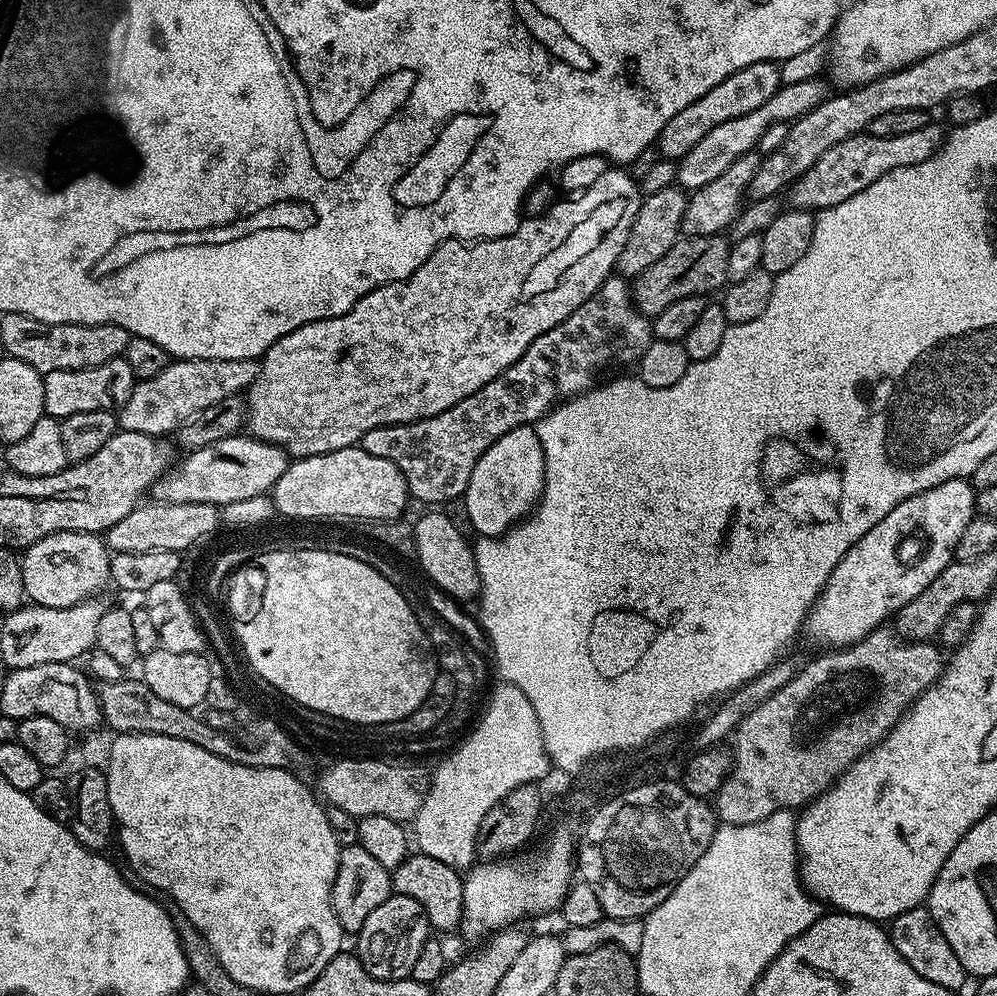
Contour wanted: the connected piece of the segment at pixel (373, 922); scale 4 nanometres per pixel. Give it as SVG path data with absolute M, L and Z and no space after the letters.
M389 896L360 928L355 937L355 955L360 957L362 966L379 980L406 980L411 977L412 967L418 959L418 950L430 938L430 921L424 908L409 896Z

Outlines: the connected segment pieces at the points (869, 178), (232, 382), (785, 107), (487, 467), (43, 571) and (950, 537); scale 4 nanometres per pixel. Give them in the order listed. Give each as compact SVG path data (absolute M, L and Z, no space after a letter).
M930 122L918 130L910 130L910 134L898 134L890 138L878 138L871 134L861 134L846 138L846 142L838 142L838 146L830 146L806 174L802 174L791 185L791 207L805 210L819 210L838 206L838 202L846 202L846 198L854 198L858 190L866 190L866 186L874 186L882 174L890 174L890 170L898 170L902 166L914 166L918 162L926 162L944 145L945 129L940 129L936 122Z
M173 359L162 370L162 374L154 374L154 378L137 379L134 390L130 394L130 402L118 409L118 424L125 432L150 434L161 438L175 433L186 421L196 419L197 414L206 410L206 406L214 406L214 402L222 402L222 398L243 393L260 377L262 364L260 360L177 360Z
M817 78L794 85L780 87L766 102L766 106L758 106L751 114L742 114L742 118L730 118L730 122L722 122L722 126L714 126L690 154L686 154L676 165L676 184L685 190L695 190L702 186L707 186L714 182L714 178L719 178L738 158L742 158L748 152L759 149L760 140L776 124L788 124L793 120L802 118L806 113L814 111L823 100L827 100L830 95L830 88L827 83L823 84L823 79Z
M520 424L514 430L502 434L490 450L478 458L470 482L462 497L462 510L470 518L472 532L480 536L502 536L510 528L517 527L540 503L540 495L544 493L544 451L535 427L531 424Z
M59 532L50 534L34 546L23 549L19 557L24 583L24 595L31 603L42 606L65 608L74 606L83 600L90 600L101 595L100 591L110 584L110 562L112 561L110 549L103 539L94 532Z
M967 479L951 480L942 482L922 494L914 494L914 498L906 498L906 502L898 502L898 506L894 506L894 510L890 510L890 514L886 514L886 518L882 518L882 522L878 522L878 526L874 526L874 530L866 530L866 534L862 534L862 538L858 538L858 542L854 546L850 546L850 550L838 562L838 566L834 566L826 586L820 591L820 597L812 603L808 615L804 617L803 635L808 635L809 642L817 644L820 650L846 648L850 644L857 644L873 630L881 627L887 621L884 620L887 616L888 619L895 617L896 613L902 610L902 606L906 606L906 602L918 598L918 594L922 594L922 590L926 590L926 586L930 586L930 582L934 582L934 578L938 578L938 574L942 574L942 570L946 570L946 566L952 563L958 546L958 538L962 538L962 530L966 530L966 526L973 516L977 515L976 494L977 489L973 488Z

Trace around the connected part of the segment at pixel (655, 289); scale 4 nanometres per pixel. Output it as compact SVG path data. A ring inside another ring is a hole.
M684 236L677 240L662 259L654 262L641 276L634 280L634 303L636 309L646 317L657 316L678 298L691 296L707 297L708 292L719 293L729 283L729 241L719 236Z

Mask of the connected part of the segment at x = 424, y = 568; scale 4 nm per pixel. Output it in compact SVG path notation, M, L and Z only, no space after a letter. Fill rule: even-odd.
M440 510L425 512L428 513L414 524L419 571L453 601L475 601L480 594L480 575L470 540L468 544L469 537L460 532L458 526L454 526L451 515L443 516Z

